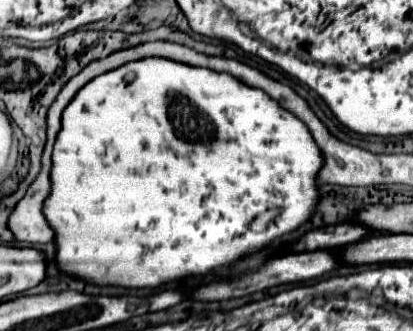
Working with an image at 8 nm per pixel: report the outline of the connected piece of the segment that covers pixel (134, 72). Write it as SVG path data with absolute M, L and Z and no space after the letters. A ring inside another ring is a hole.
M143 58L127 62L111 72L105 72L87 86L83 86L75 98L67 104L61 118L61 130L57 134L53 156L51 156L51 196L43 202L43 216L55 232L55 260L57 270L65 272L71 278L83 280L91 286L121 286L121 288L159 288L169 282L183 280L187 276L203 276L221 266L235 266L241 258L261 252L267 242L277 240L285 234L299 230L307 224L319 204L319 172L325 164L325 158L311 134L311 130L289 110L285 110L277 100L265 94L261 88L251 88L239 78L227 72L215 72L207 68L197 68L181 64L167 58ZM201 114L209 114L207 120L201 120ZM269 208L279 210L279 214L267 224L263 234L249 230L249 222Z

